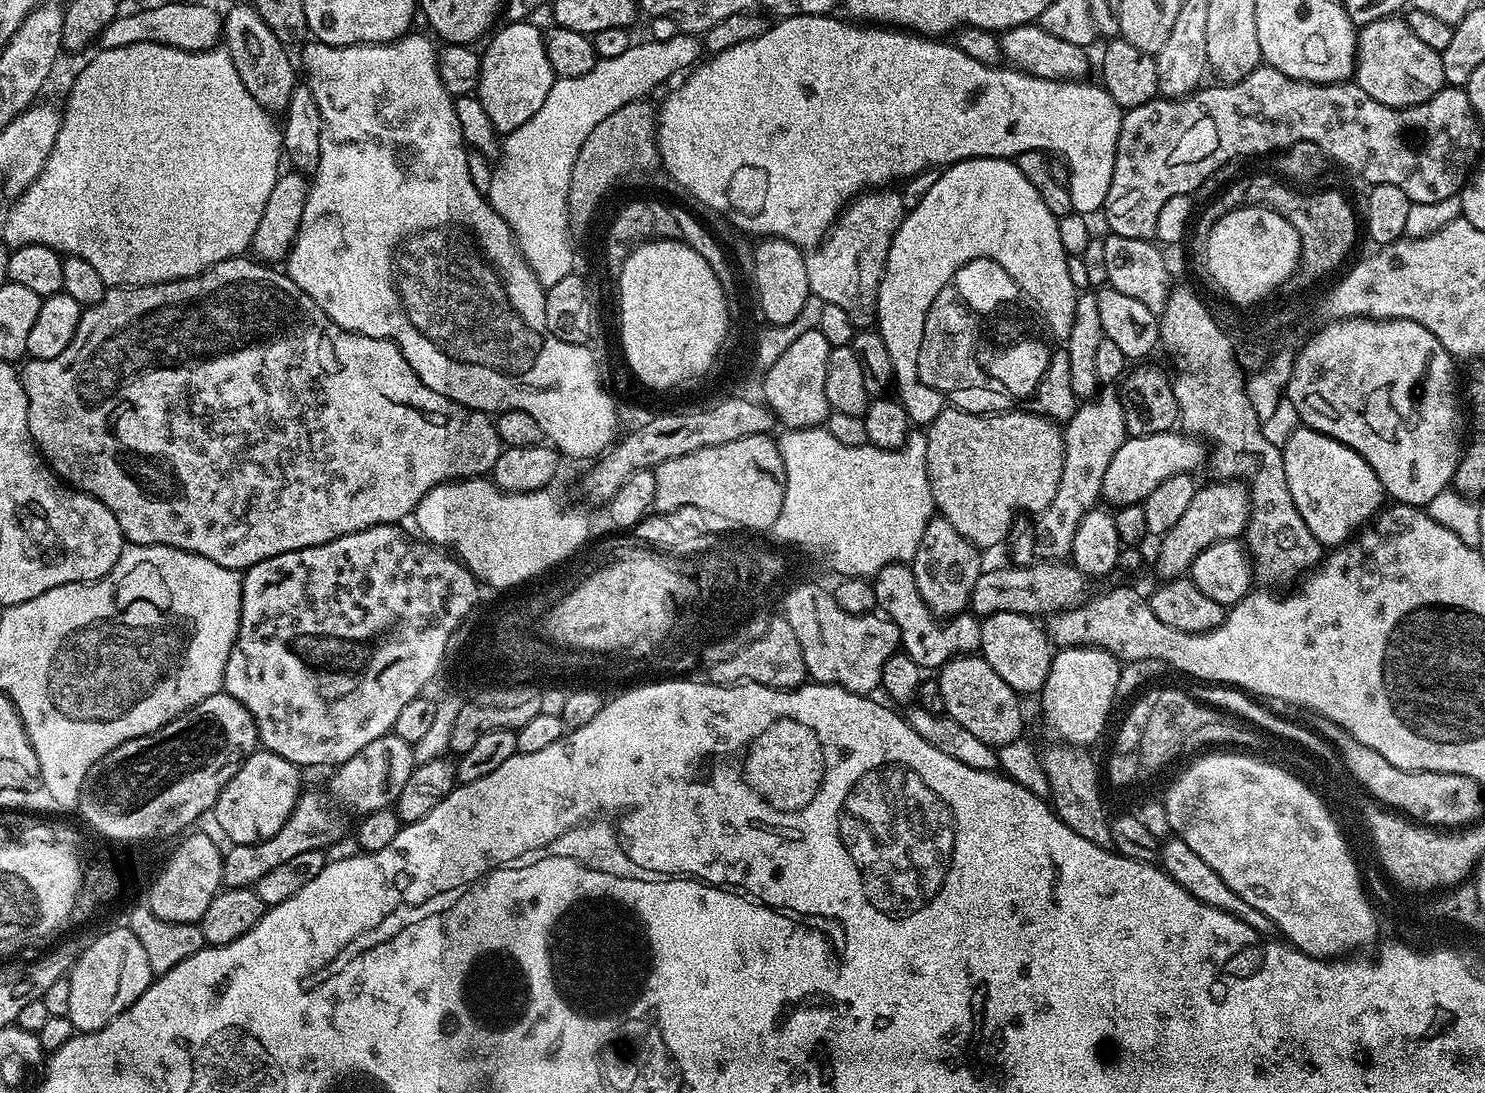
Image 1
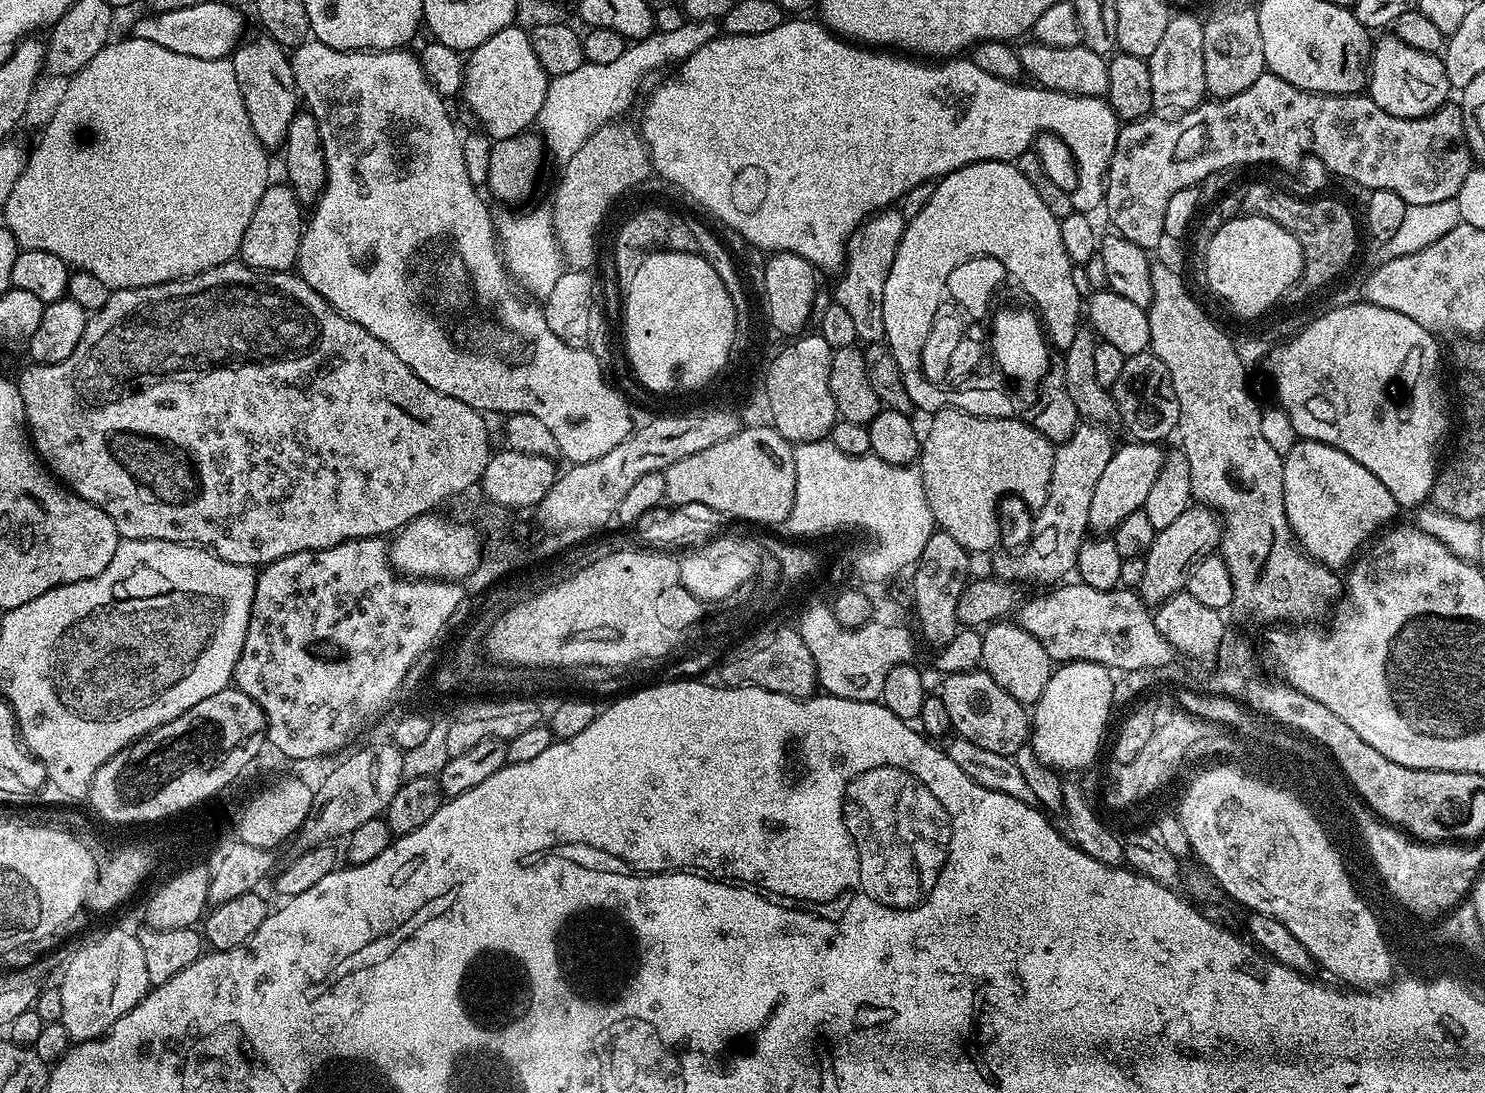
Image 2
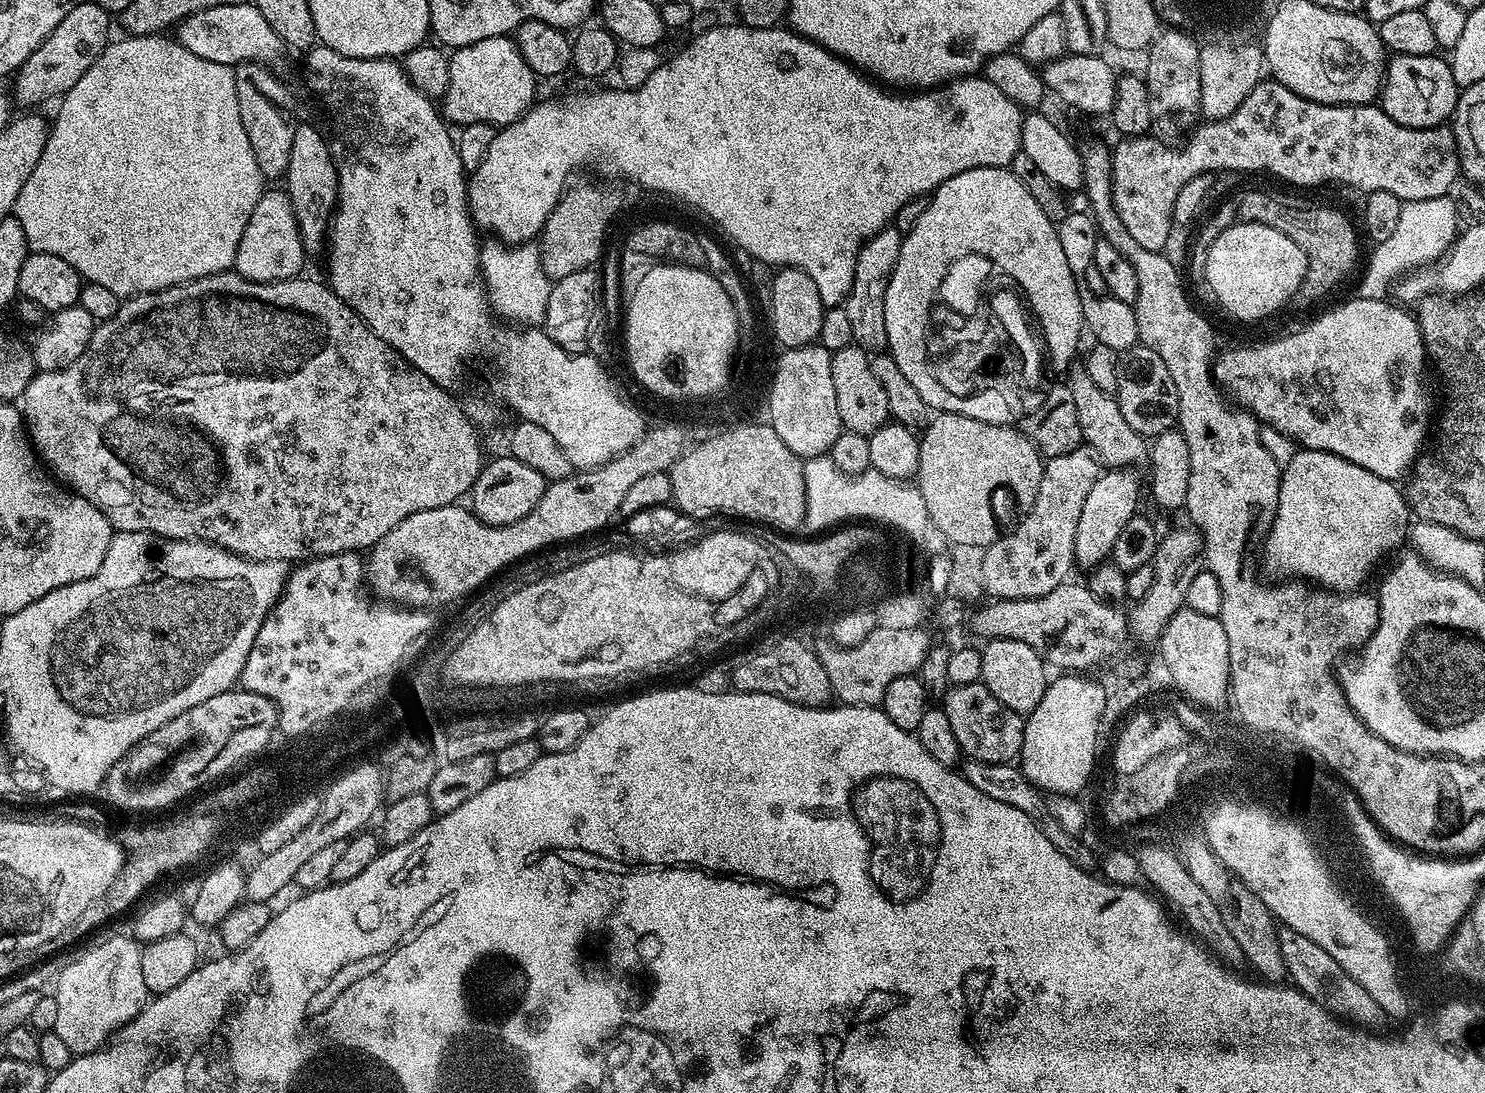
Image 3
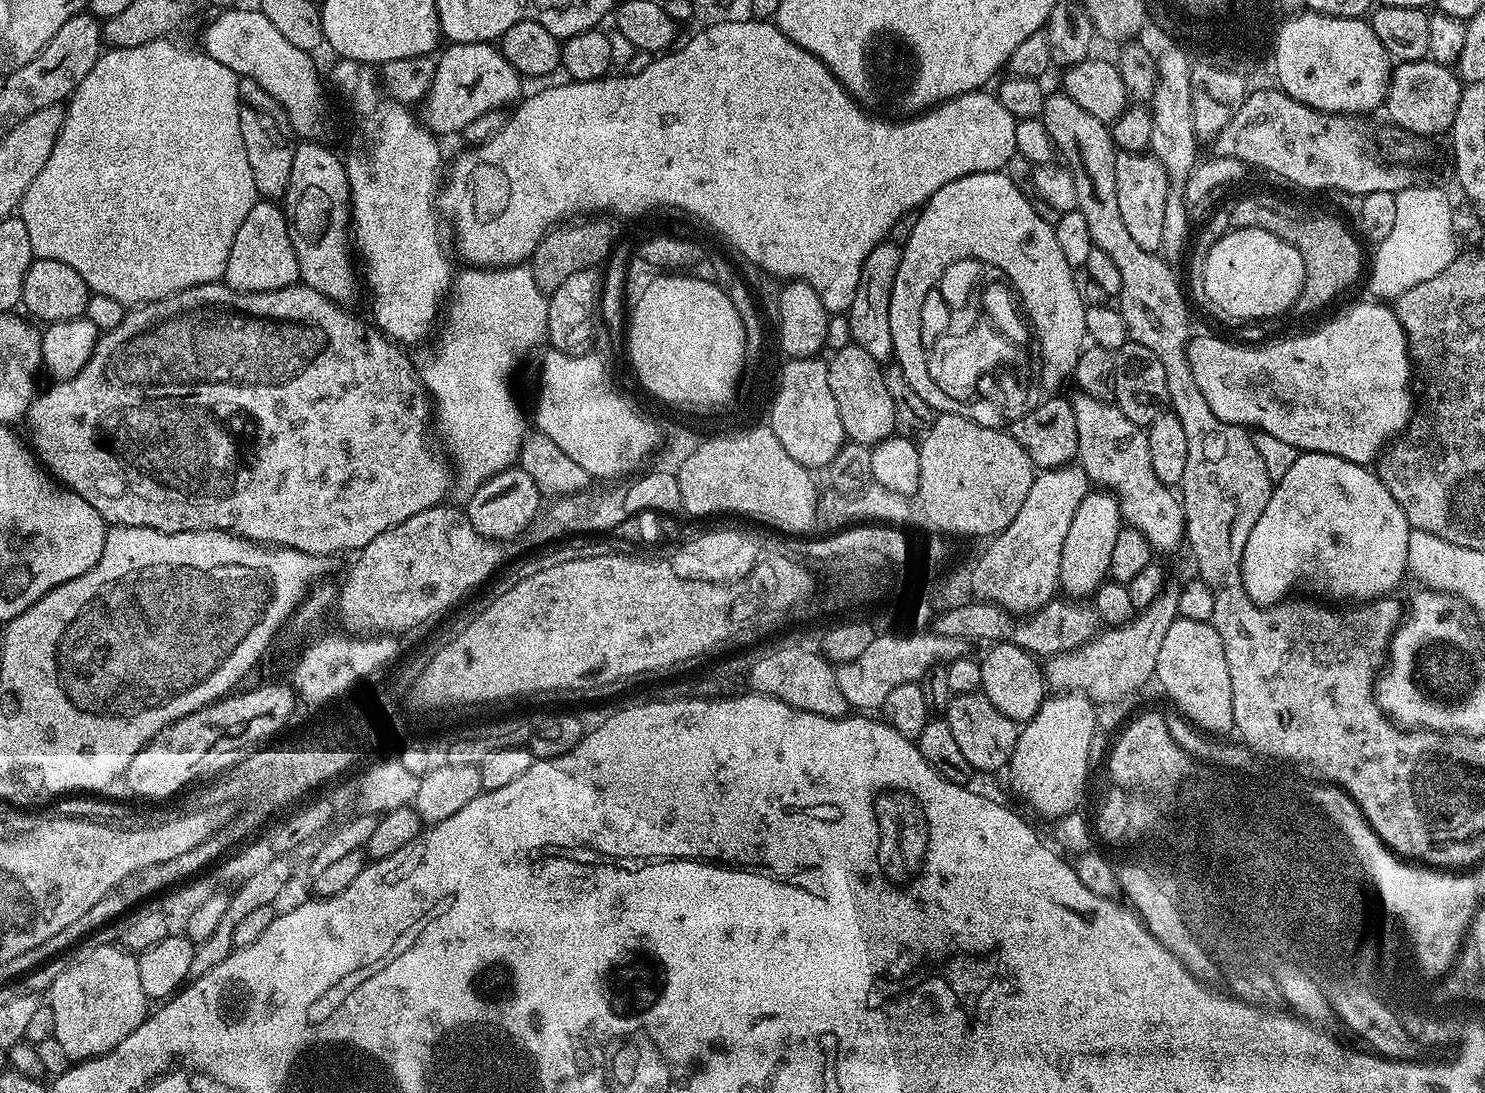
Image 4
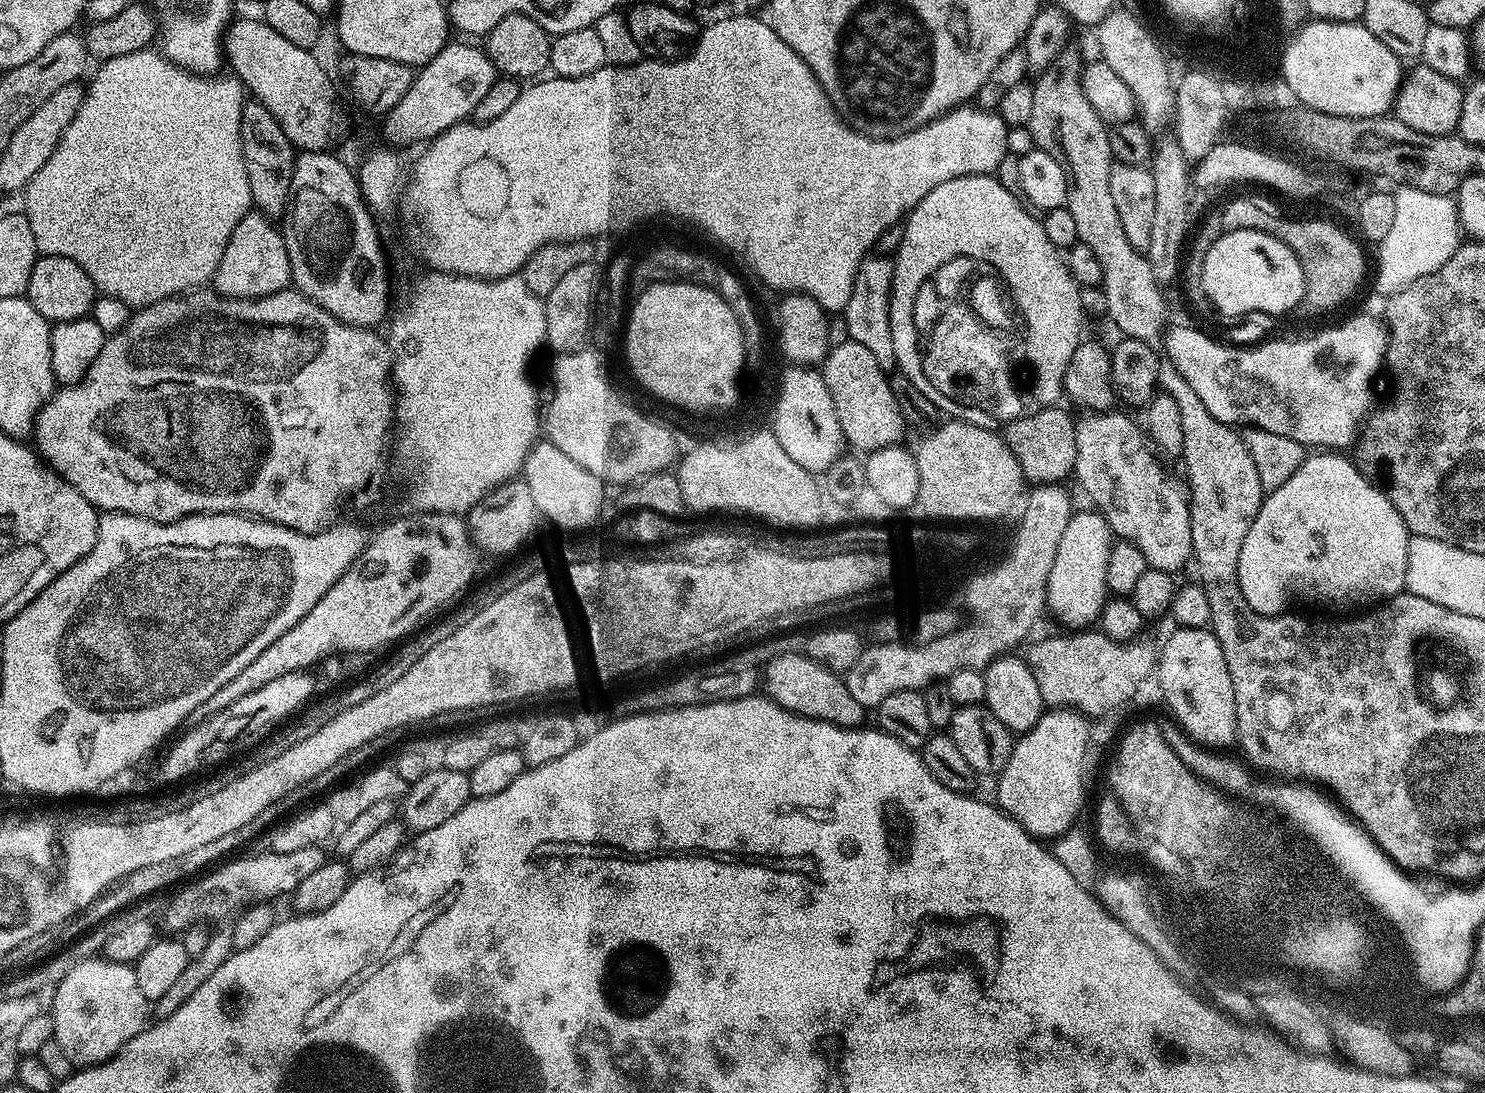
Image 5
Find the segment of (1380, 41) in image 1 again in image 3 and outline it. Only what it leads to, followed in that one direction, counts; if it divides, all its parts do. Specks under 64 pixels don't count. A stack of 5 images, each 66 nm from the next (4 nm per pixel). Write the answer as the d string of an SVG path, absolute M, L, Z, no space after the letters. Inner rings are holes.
M1393 55L1387 61L1378 104L1394 122L1407 128L1433 128L1451 121L1462 90L1454 82L1451 63L1440 56L1443 55Z

